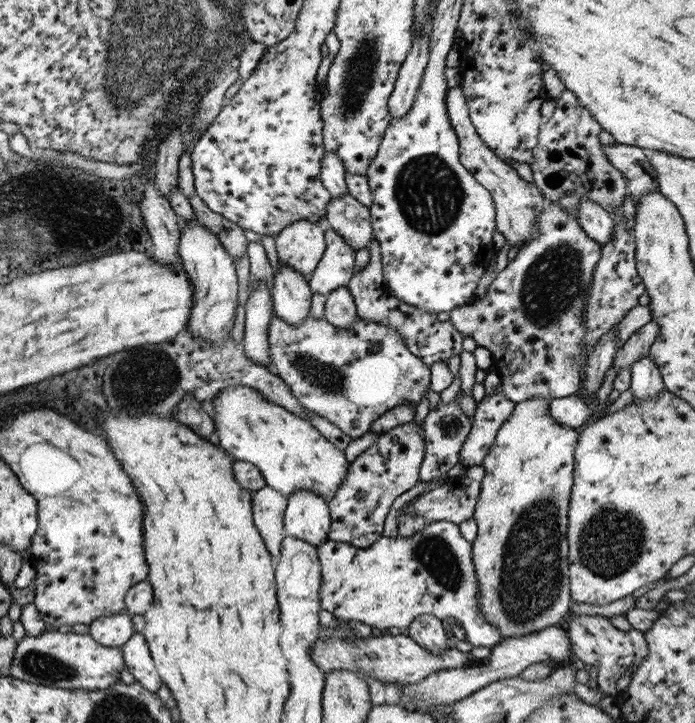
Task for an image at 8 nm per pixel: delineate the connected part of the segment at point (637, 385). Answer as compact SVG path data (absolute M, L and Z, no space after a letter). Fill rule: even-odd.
M647 353L630 364L628 370L630 383L627 390L631 392L632 402L642 403L643 400L651 400L663 392L664 386L659 369Z

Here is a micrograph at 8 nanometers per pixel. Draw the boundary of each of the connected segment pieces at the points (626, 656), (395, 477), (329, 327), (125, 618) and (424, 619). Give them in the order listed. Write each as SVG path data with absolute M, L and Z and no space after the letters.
M574 614L567 624L567 636L574 659L598 668L592 680L604 694L617 695L627 688L636 666L647 656L648 648L641 634L630 627L630 630L619 630L604 616Z
M413 421L394 426L381 433L374 444L348 464L344 479L326 502L330 513L327 540L367 548L382 536L383 521L391 502L419 481L418 472L425 449L422 430L422 425Z
M274 314L266 331L270 363L275 367L277 377L287 384L290 394L301 407L329 421L350 440L369 432L371 422L397 404L413 406L415 411L421 398L430 389L430 367L408 351L403 337L393 327L356 318L350 329L338 329L324 317L315 319L309 315L294 325L284 323Z
M125 612L103 615L88 624L89 636L105 647L120 647L134 632L131 617Z
M432 614L416 616L407 626L405 632L429 654L443 654L449 650L449 643L441 621Z

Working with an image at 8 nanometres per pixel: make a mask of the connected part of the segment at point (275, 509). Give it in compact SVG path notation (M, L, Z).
M267 485L252 493L251 520L273 559L273 565L279 558L281 541L287 535L283 524L286 497Z

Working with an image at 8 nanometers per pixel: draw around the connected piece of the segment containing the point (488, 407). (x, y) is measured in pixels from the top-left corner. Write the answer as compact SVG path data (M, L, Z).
M499 385L493 394L485 395L475 406L467 438L458 455L458 469L481 464L487 450L493 445L497 429L511 415L514 404L505 400Z

